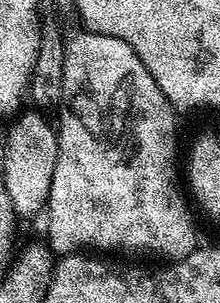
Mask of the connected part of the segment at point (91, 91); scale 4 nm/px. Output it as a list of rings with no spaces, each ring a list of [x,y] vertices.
[[[83,33],[67,40],[66,61],[64,62],[64,76],[62,77],[62,97],[64,102],[58,108],[58,165],[54,169],[54,181],[50,185],[50,197],[46,208],[48,215],[48,239],[47,246],[57,256],[63,257],[73,253],[80,253],[87,249],[92,253],[104,253],[100,251],[133,251],[136,255],[153,255],[156,261],[175,261],[185,259],[186,256],[196,250],[196,223],[192,220],[193,208],[182,190],[182,183],[176,180],[176,115],[177,108],[172,106],[162,89],[150,77],[146,65],[134,53],[132,46],[113,35],[98,35],[95,33]]]

